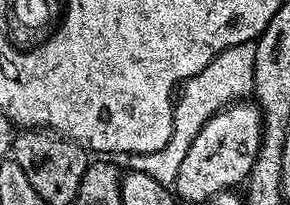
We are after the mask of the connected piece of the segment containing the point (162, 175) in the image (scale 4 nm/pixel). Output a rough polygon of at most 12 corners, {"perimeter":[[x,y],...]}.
{"perimeter":[[252,43],[185,79],[170,141],[127,166],[171,188],[202,125],[253,94]]}

